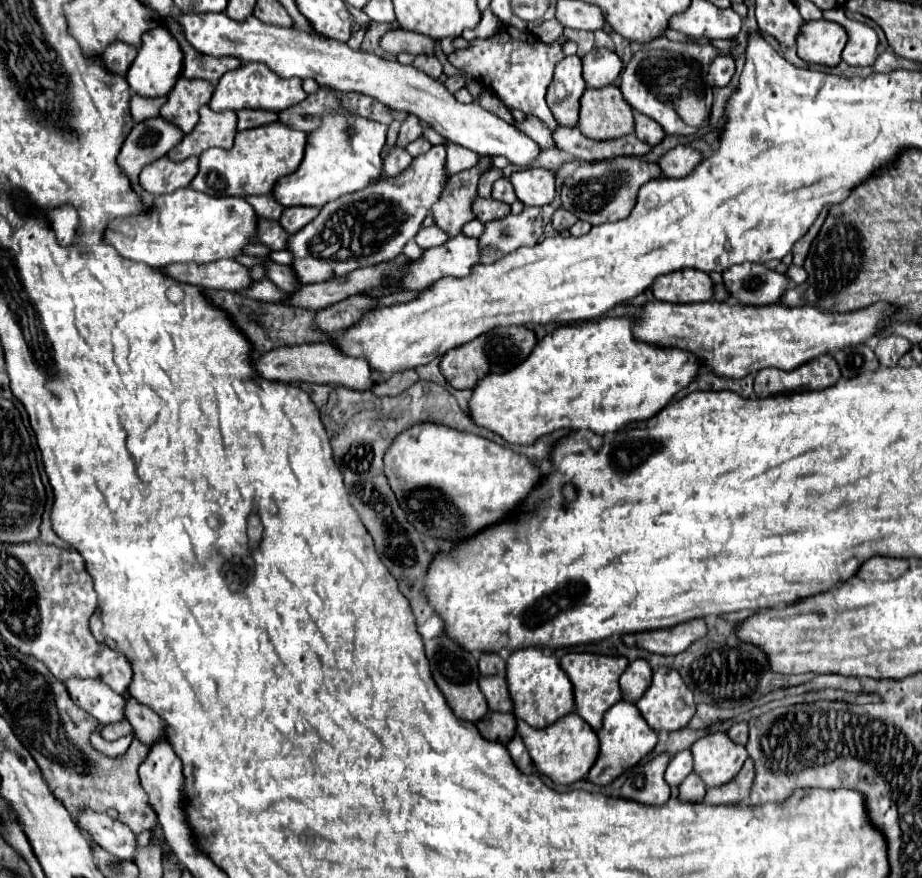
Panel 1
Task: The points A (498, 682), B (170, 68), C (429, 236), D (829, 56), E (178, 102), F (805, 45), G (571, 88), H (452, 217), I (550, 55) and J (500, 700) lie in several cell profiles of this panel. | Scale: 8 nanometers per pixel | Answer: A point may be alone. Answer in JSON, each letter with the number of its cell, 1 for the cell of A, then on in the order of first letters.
{"A":1,"B":2,"C":3,"D":4,"E":5,"F":4,"G":6,"H":7,"I":8,"J":1}

